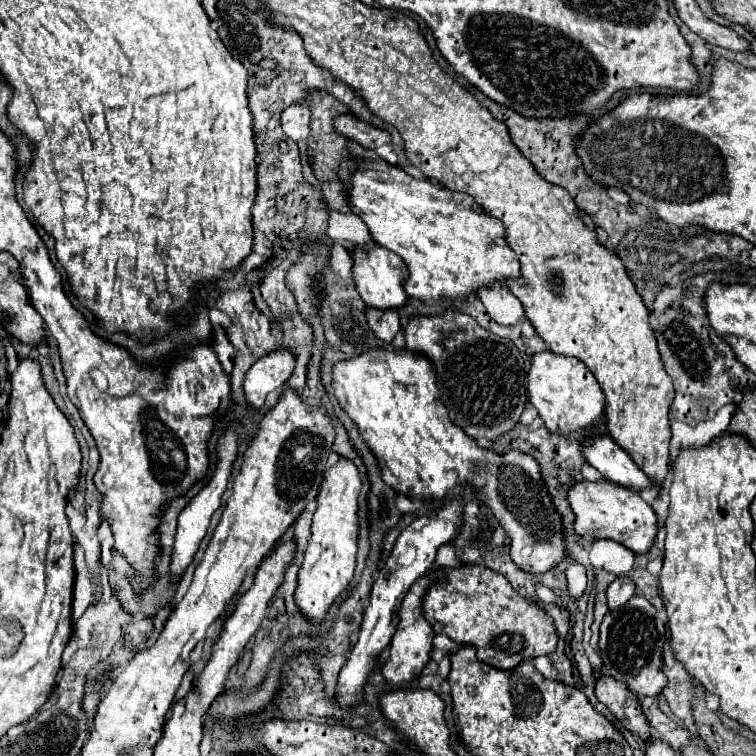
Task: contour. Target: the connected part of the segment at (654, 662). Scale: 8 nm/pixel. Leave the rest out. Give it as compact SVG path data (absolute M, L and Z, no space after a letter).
M629 576L615 578L607 588L607 604L611 610L605 614L601 622L601 640L599 640L601 660L603 660L605 672L625 682L635 694L657 696L667 684L667 678L661 672L665 624L657 618L657 610L649 600L633 594L635 594L635 582Z

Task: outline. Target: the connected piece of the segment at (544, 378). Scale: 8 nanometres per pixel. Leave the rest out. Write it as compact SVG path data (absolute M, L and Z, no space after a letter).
M539 352L531 360L529 370L529 402L537 408L545 426L553 434L573 434L575 430L591 430L599 426L605 416L605 396L591 370L577 358L557 356L553 352Z

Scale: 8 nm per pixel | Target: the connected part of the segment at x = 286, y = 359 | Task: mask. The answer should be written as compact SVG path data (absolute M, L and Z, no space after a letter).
M277 348L259 358L245 376L243 390L249 410L257 412L265 406L269 392L281 388L295 368L295 354L289 348Z

